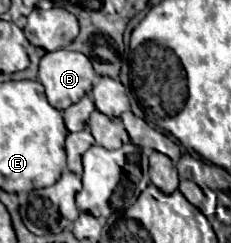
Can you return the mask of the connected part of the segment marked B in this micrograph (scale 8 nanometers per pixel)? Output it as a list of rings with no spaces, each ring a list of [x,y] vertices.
[[[60,49],[40,59],[38,81],[46,87],[50,105],[60,111],[80,101],[92,89],[94,75],[90,59],[78,51]]]

